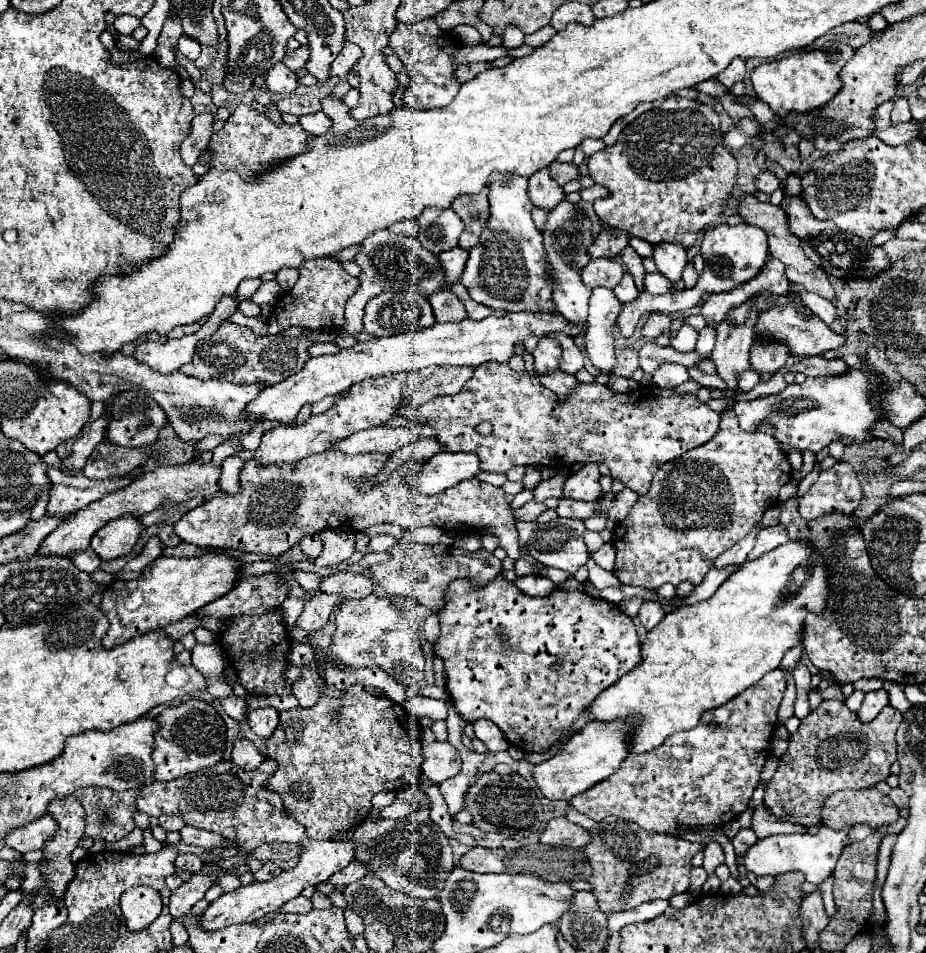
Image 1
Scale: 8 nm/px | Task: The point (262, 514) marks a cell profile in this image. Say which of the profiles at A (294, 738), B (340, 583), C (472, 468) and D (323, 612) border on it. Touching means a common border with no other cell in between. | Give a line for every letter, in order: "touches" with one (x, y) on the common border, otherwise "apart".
A: apart
B: apart
C: touches (434, 493)
D: apart

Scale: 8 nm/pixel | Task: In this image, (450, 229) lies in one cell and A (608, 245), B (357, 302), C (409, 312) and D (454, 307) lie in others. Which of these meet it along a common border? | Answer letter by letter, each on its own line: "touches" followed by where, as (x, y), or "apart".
A: apart
B: touches (425, 248)
C: apart
D: apart

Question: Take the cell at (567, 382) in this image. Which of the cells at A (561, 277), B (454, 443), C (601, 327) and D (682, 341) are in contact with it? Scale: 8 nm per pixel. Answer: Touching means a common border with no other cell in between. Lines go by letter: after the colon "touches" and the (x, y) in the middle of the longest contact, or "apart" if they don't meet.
A: apart
B: touches (553, 391)
C: apart
D: apart

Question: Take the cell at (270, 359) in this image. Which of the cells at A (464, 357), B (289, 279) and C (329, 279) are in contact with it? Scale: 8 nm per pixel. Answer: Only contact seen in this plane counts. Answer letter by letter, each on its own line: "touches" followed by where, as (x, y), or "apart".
A: touches (290, 375)
B: apart
C: touches (322, 329)

